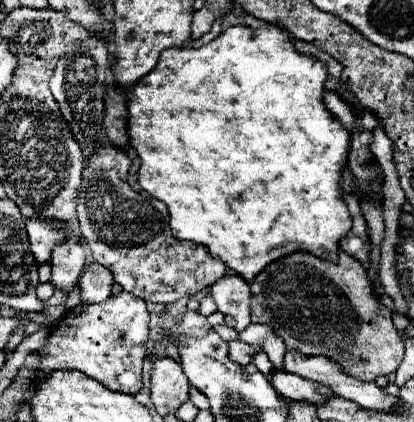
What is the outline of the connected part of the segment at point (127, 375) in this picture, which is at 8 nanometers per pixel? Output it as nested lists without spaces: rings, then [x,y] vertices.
[[[121,292],[101,304],[79,304],[65,310],[61,320],[51,328],[47,344],[39,348],[41,364],[37,376],[53,370],[81,370],[113,392],[137,394],[141,390],[141,368],[149,334],[149,312],[145,300]]]

